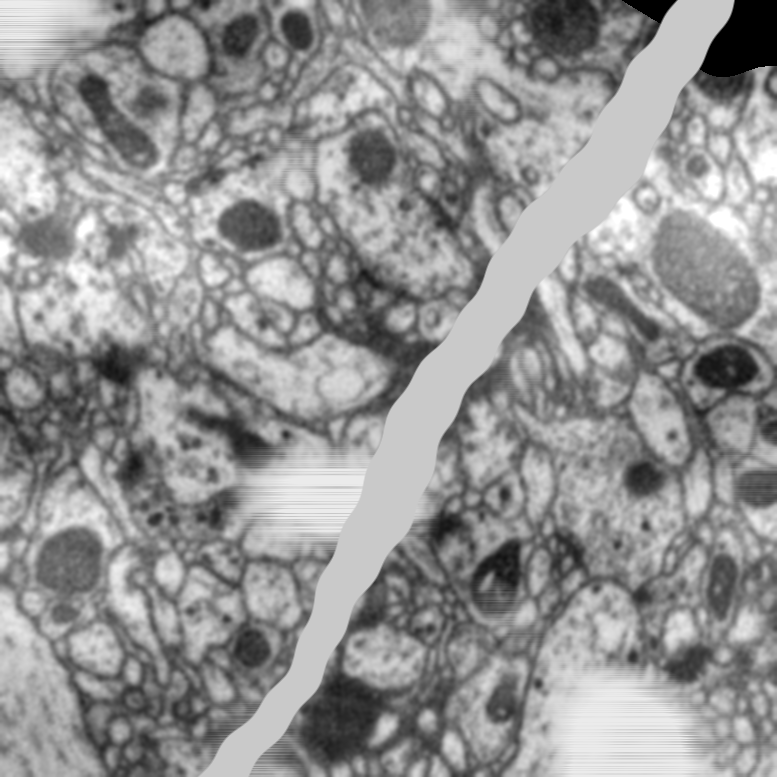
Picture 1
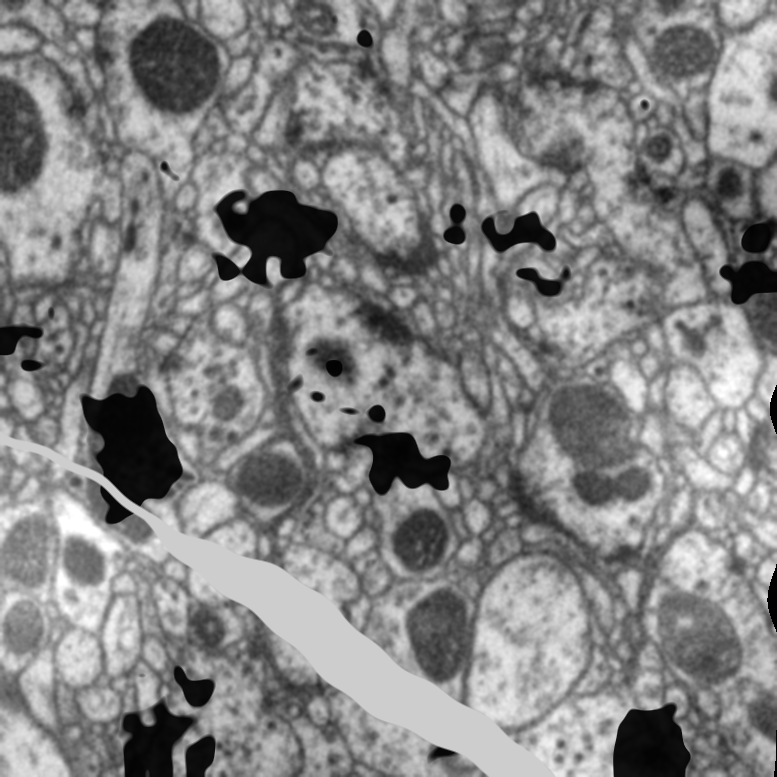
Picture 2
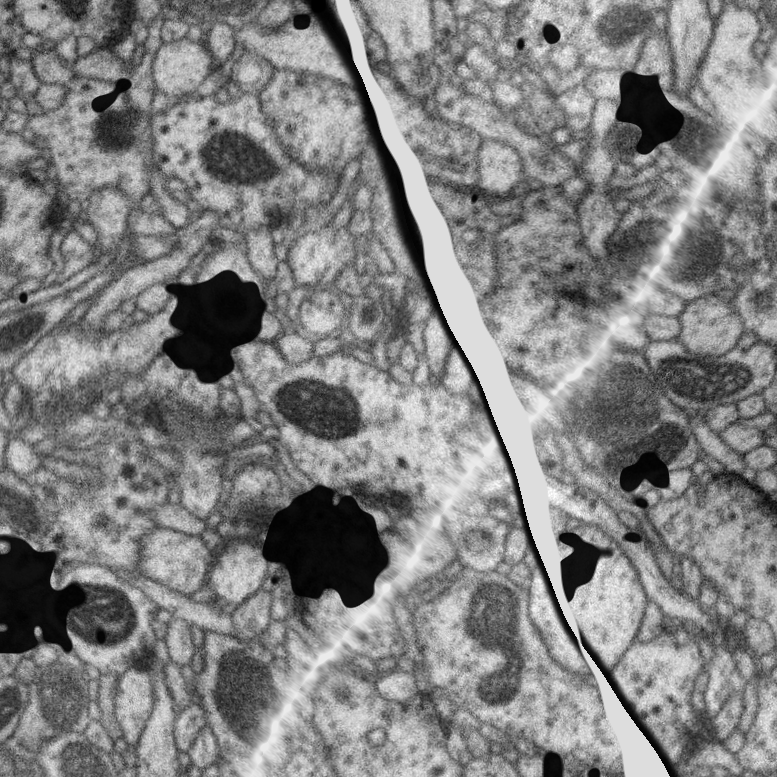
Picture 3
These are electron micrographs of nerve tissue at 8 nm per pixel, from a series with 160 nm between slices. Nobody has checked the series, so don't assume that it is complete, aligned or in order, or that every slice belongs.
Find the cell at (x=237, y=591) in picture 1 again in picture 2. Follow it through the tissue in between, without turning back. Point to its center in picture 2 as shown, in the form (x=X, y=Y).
(x=173, y=602)

